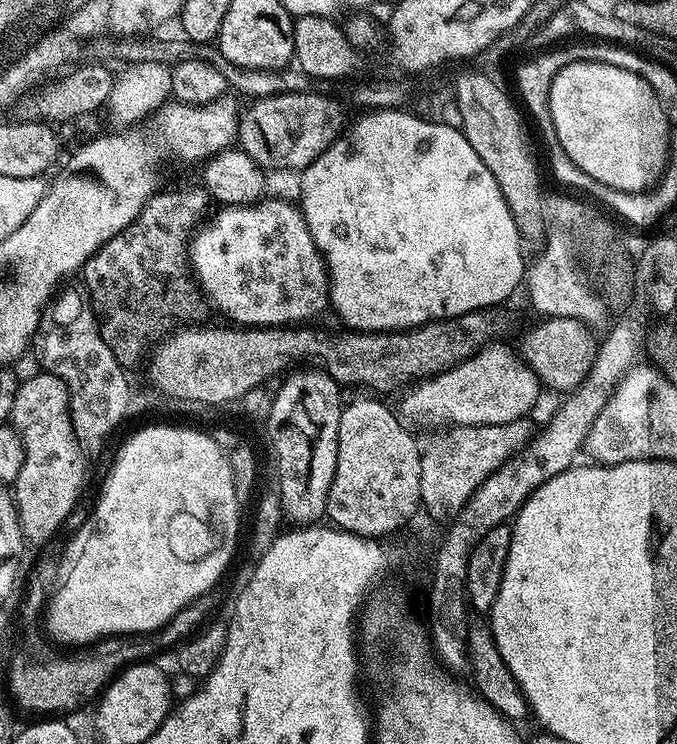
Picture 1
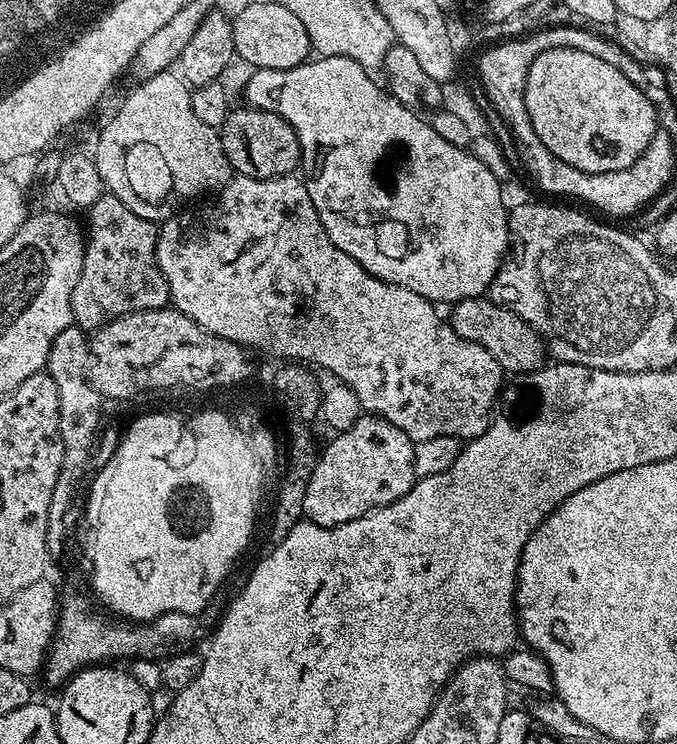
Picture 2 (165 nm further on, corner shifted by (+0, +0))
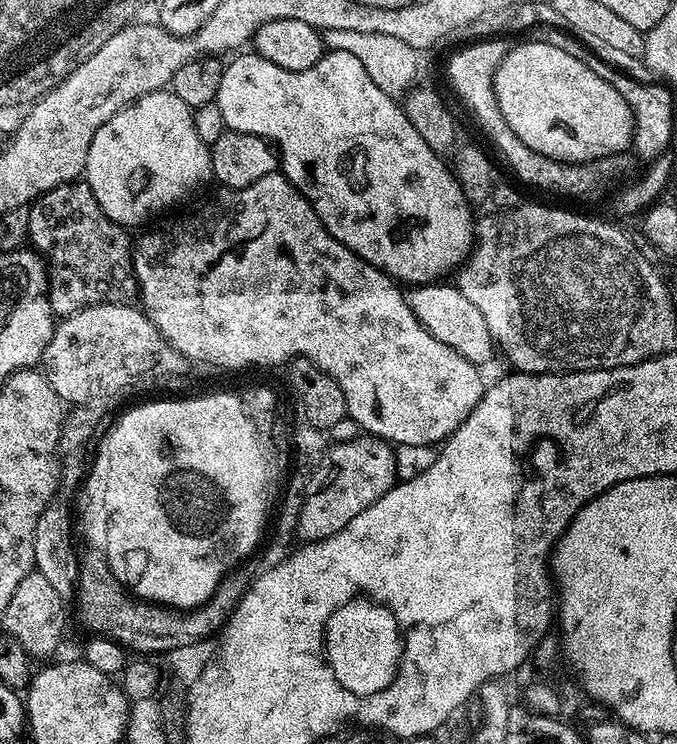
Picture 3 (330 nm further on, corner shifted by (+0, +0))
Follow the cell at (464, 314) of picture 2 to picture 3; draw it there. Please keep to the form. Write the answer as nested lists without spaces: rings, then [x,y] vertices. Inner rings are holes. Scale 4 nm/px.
[[[433,282],[409,287],[406,295],[410,310],[414,318],[418,318],[421,326],[430,334],[434,334],[434,338],[438,338],[438,342],[444,342],[446,346],[450,346],[450,350],[454,350],[471,364],[484,366],[484,363],[491,358],[492,352],[494,356],[490,330],[486,330],[486,318],[482,318],[474,302],[466,299],[466,294],[462,294],[451,283],[444,283],[448,282]]]

